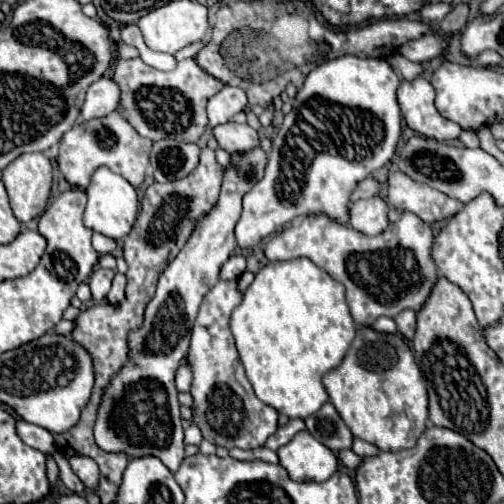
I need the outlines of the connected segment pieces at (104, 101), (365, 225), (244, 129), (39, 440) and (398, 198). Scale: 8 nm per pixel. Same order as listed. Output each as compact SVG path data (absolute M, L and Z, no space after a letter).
M109 76L99 78L87 88L87 98L81 108L83 118L91 120L91 118L111 114L119 106L119 96L121 96L121 90L113 78Z
M379 196L357 200L351 204L349 224L367 236L375 236L389 226L387 212L389 212L389 206Z
M225 122L213 128L213 136L227 152L247 152L247 148L255 148L259 144L257 130L253 130L249 124Z
M19 420L17 422L17 432L19 432L19 438L27 446L31 446L31 448L43 452L43 454L53 454L57 450L53 434L49 430L45 430L45 428L41 428L41 426L35 426L35 424L29 424L25 420Z
M403 172L389 174L389 204L399 212L409 210L417 214L427 224L445 220L463 208L459 200L449 198L443 192L417 182Z

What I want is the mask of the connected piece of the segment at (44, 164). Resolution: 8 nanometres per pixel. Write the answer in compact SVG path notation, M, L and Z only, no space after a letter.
M35 152L15 158L1 176L11 210L21 224L41 216L51 192L51 162Z

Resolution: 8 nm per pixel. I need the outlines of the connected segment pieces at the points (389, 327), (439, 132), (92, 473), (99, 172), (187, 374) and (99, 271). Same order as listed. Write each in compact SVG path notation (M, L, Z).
M381 316L373 322L373 326L377 332L397 332L397 324L393 318L387 318L387 316Z
M415 78L413 82L401 82L397 90L397 102L401 114L411 130L419 136L443 140L457 140L461 134L459 124L449 122L447 118L439 116L435 104L435 90L425 78Z
M69 456L69 464L73 468L73 472L83 480L83 484L87 488L97 488L99 482L99 466L95 464L95 460L91 460L89 456Z
M105 166L97 168L91 176L91 184L87 186L87 196L89 196L89 202L87 202L85 218L83 218L87 228L101 232L105 236L111 236L115 240L121 240L131 232L131 226L139 212L139 198L135 188L123 176L111 172Z
M185 362L179 366L179 370L175 374L175 382L177 382L179 392L189 392L189 388L191 388L191 370Z
M95 268L95 272L91 274L89 286L91 286L91 298L95 302L105 300L109 288L111 288L111 280L113 280L115 272L113 270L105 270L105 268Z

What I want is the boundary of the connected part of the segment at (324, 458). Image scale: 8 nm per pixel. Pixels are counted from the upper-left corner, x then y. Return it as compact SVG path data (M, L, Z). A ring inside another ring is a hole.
M307 430L297 432L289 444L277 450L279 464L287 468L289 476L299 482L323 482L337 472L337 456Z

